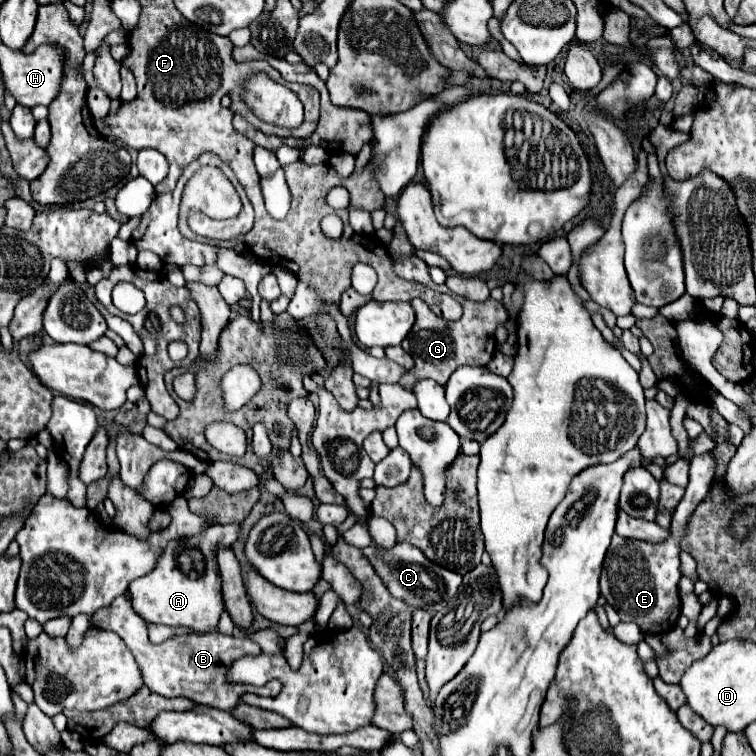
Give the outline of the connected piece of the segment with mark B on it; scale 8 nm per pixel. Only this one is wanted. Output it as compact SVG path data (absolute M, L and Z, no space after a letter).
M124 595L116 597L110 607L104 607L96 615L92 615L92 623L98 625L100 629L110 629L120 635L120 639L126 643L126 647L136 657L140 671L144 675L146 687L150 687L152 691L156 691L164 697L186 697L198 705L232 711L232 707L236 707L240 703L244 693L256 693L262 697L276 697L276 693L280 693L282 683L278 679L272 679L262 687L230 683L226 679L228 667L232 667L232 663L236 659L240 659L244 655L262 653L258 643L254 643L248 637L234 637L234 635L228 637L228 635L222 635L220 631L214 631L214 633L206 633L206 635L174 635L166 643L154 645L148 639L146 621L140 619L140 615L136 615L132 611L132 605L128 603L128 599Z

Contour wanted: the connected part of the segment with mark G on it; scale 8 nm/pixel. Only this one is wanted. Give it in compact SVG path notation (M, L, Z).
M456 297L458 303L464 307L464 315L458 321L444 321L440 317L436 317L428 305L424 301L410 301L414 313L416 313L416 323L412 327L412 331L408 333L408 337L402 341L404 351L408 351L416 365L414 369L410 369L400 385L404 387L412 387L416 381L420 379L434 379L440 385L446 385L450 375L462 367L462 365L488 365L488 361L494 357L496 353L496 339L494 339L494 331L496 325L508 321L508 311L502 303L494 301L494 299L486 299L482 303L464 299L464 297Z

